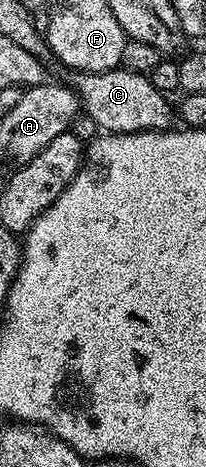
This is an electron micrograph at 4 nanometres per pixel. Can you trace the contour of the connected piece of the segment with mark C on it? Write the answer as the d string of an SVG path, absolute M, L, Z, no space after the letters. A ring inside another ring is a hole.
M116 69L105 73L80 71L70 77L70 86L79 96L82 110L95 121L98 130L106 134L127 135L129 132L166 131L172 126L172 104L171 107L167 104L168 96L164 92L153 89L147 75Z

